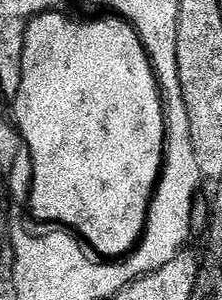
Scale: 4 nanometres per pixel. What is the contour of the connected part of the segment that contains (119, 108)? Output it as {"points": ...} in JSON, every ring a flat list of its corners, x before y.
{"points":[[44,16,44,20,36,20,36,24,27,24,26,34,29,39,24,46,27,67,24,92,28,95,28,108,20,108,20,116,24,116,24,112,44,108,44,100,48,100,48,144,32,144,32,156,36,156,36,196,32,196,36,216,76,224,76,228,80,228,80,232,84,232,84,236,88,236,100,252,120,252,127,257,144,234,144,226,148,223,148,205,152,203,152,194,156,191,164,162,164,105,160,103,160,85,156,82,152,62,138,34,125,19,121,24,68,24,68,20,60,20,60,16]]}

